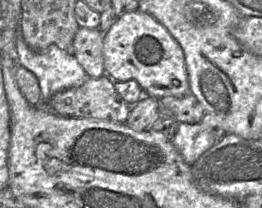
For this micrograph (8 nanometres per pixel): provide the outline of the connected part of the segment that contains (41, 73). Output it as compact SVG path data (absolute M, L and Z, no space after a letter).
M20 23L16 51L19 64L37 77L42 103L47 103L60 91L80 86L89 78L76 57L55 44L39 52L33 51L20 34Z

